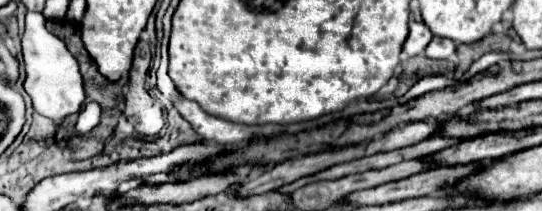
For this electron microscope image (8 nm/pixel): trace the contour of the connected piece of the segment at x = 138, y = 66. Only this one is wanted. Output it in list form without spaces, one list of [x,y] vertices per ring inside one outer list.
[[[143,42],[137,46],[137,56],[133,58],[133,68],[131,68],[131,80],[129,80],[129,90],[125,94],[125,110],[123,114],[127,120],[135,126],[135,130],[141,136],[153,138],[157,132],[163,128],[163,114],[161,114],[161,104],[157,98],[153,98],[147,88],[147,72],[149,72],[149,48],[145,48]]]

